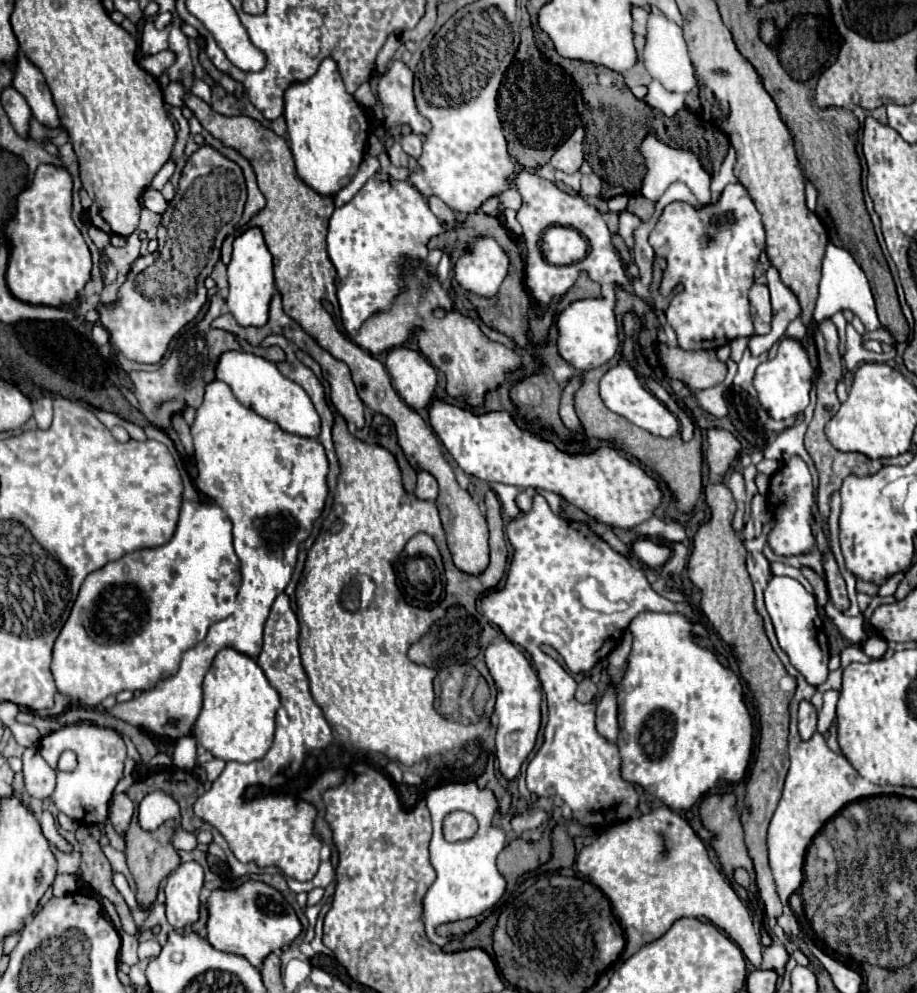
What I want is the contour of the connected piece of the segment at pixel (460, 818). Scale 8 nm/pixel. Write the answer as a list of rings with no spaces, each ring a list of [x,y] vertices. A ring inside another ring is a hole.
[[[454,811],[444,821],[444,837],[448,841],[468,839],[476,833],[476,829],[478,829],[476,819],[470,813],[464,813],[464,811]]]

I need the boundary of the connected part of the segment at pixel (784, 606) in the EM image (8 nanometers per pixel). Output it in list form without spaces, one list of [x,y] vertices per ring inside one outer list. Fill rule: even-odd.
[[[772,577],[764,591],[766,609],[772,617],[778,643],[782,651],[790,657],[790,663],[804,675],[804,679],[818,687],[828,677],[828,643],[822,631],[822,621],[818,617],[816,599],[792,577]]]

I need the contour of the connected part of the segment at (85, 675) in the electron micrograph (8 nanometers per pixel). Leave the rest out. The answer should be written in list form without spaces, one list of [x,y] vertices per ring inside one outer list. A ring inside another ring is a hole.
[[[182,501],[178,527],[172,541],[156,549],[140,549],[128,553],[84,579],[72,613],[54,643],[50,671],[58,693],[80,703],[82,707],[92,709],[98,707],[108,695],[116,695],[124,689],[152,689],[156,681],[162,681],[164,677],[176,673],[182,653],[196,647],[206,637],[206,631],[212,623],[228,617],[236,609],[238,589],[240,561],[232,547],[232,523],[228,515],[216,503]]]

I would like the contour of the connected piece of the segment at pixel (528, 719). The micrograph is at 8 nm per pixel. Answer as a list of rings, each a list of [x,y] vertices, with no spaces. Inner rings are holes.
[[[494,641],[486,649],[486,665],[488,671],[498,687],[498,699],[496,699],[496,717],[498,717],[498,729],[496,729],[496,757],[500,763],[500,773],[504,779],[514,781],[520,773],[522,763],[530,755],[530,751],[536,745],[536,737],[540,731],[540,699],[542,689],[540,681],[526,659],[526,655],[510,641]]]

